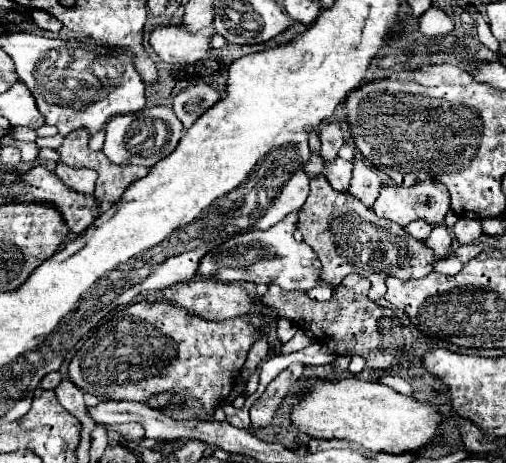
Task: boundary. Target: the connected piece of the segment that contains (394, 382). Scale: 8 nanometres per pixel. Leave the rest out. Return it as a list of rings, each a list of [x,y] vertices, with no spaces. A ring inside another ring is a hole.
[[[386,374],[386,376],[382,376],[382,378],[380,378],[380,382],[382,382],[382,384],[386,384],[386,386],[390,386],[392,390],[398,390],[398,392],[400,392],[400,394],[404,394],[404,396],[414,398],[414,392],[412,392],[410,384],[408,384],[404,378],[400,378],[400,376]]]

